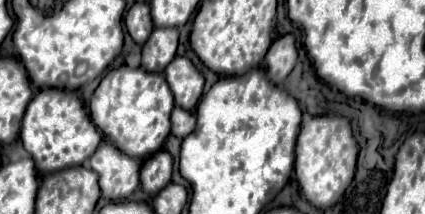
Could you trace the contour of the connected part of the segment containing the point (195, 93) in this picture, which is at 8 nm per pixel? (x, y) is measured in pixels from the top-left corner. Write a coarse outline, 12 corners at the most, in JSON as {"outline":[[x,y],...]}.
{"outline":[[177,56],[165,78],[183,110],[195,110],[203,76],[191,60]]}

